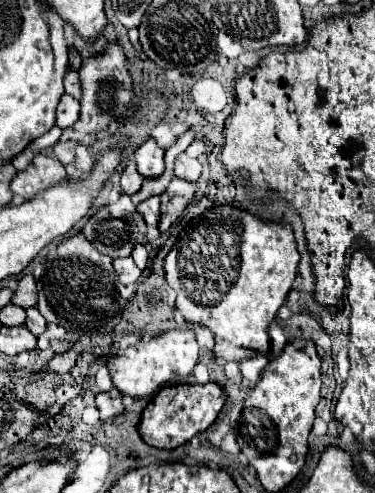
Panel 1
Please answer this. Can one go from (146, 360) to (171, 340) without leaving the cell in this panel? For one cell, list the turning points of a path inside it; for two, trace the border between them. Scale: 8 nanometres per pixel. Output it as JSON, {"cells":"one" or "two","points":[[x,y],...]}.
{"cells":"one","points":[[160,353]]}

